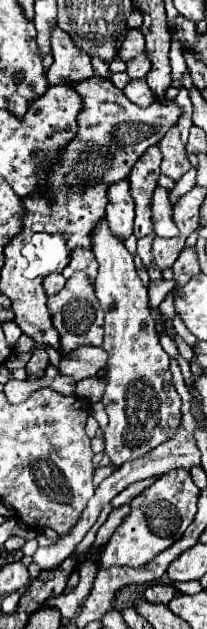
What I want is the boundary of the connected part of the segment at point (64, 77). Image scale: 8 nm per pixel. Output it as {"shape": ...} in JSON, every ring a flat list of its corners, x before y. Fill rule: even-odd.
{"shape":[[55,28,51,34,51,52,55,60,47,70,49,84,75,84,93,76,89,56,81,52,61,28]]}

